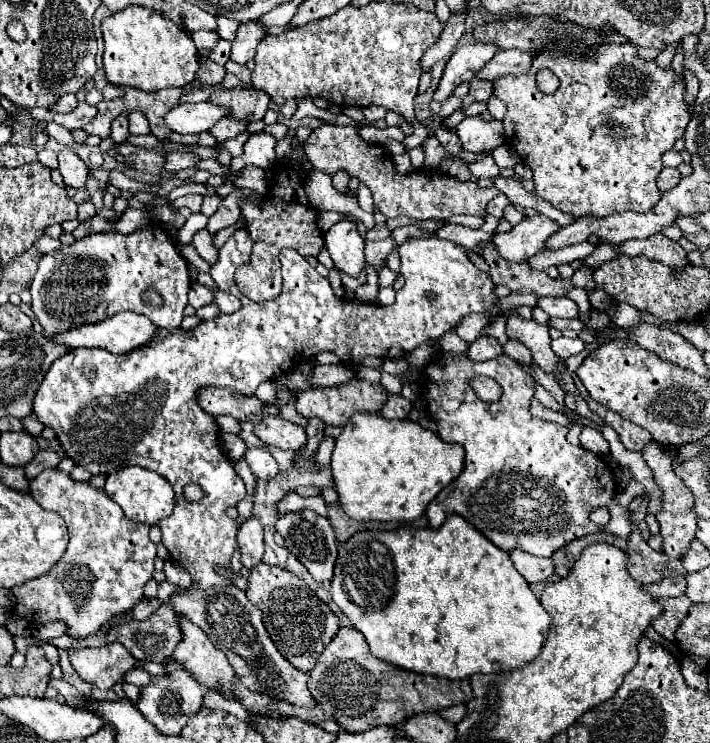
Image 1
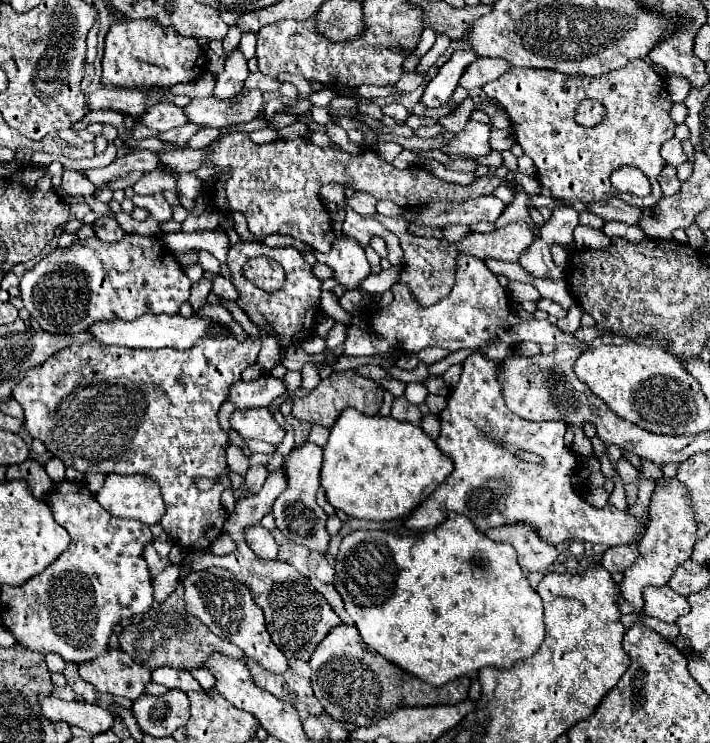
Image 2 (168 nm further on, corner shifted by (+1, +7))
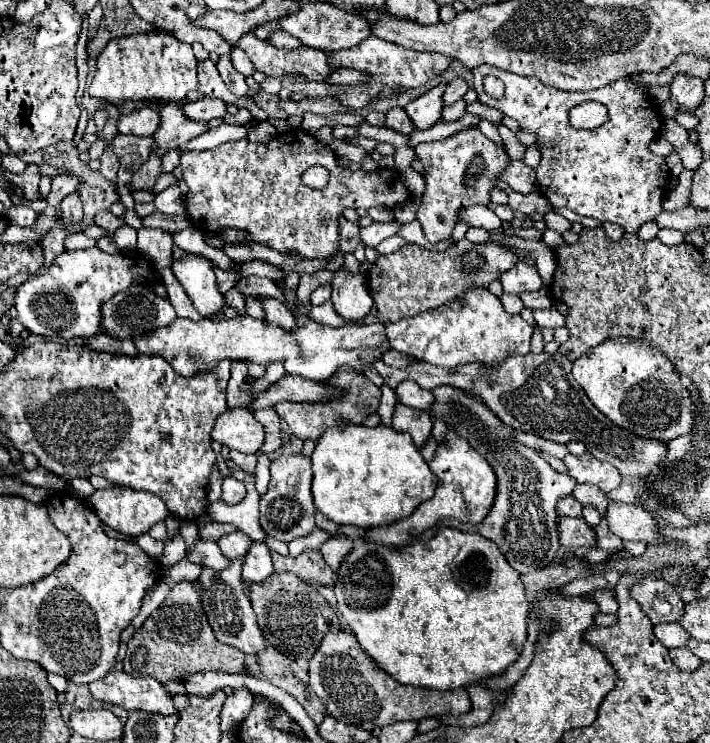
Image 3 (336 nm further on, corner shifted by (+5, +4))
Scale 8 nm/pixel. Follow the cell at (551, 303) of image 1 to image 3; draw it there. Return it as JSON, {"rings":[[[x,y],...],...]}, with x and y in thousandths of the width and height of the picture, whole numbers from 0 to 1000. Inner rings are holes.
{"rings":[[[768,415],[768,417],[751,417],[754,433],[762,441],[787,441],[796,439],[796,425],[790,425],[782,415]]]}

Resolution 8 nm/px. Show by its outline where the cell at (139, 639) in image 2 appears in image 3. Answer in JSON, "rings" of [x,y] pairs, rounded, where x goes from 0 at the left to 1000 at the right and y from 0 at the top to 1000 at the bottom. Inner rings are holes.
{"rings":[[[261,783],[244,789],[227,818],[218,821],[196,848],[190,848],[187,859],[179,864],[173,902],[187,910],[213,910],[232,921],[238,915],[261,915],[263,910],[286,902],[334,907],[342,904],[342,891],[345,880],[339,875],[306,864],[283,818],[280,797],[272,786]]]}

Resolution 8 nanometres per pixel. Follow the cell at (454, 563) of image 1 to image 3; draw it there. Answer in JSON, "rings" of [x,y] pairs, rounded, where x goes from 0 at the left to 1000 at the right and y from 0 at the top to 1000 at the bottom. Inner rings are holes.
{"rings":[[[618,711],[607,727],[570,738],[508,727],[475,764],[469,794],[475,818],[508,872],[565,921],[607,929],[661,923],[669,915],[711,904],[731,886],[742,859],[745,810],[731,773],[717,762],[700,732],[641,711]]]}

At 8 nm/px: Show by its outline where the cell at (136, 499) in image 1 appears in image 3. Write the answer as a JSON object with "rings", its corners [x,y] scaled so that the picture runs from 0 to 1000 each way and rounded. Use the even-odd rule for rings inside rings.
{"rings":[[[156,654],[151,659],[137,659],[125,668],[125,678],[131,689],[156,711],[182,719],[182,721],[199,721],[204,719],[215,705],[232,700],[238,694],[238,686],[232,684],[232,676],[213,662],[199,662],[199,659],[185,659],[176,654]]]}

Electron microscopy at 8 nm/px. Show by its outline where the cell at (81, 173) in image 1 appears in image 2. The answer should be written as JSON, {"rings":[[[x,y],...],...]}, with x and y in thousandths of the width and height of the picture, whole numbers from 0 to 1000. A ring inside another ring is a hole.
{"rings":[[[92,227],[86,252],[89,252],[89,257],[92,257],[94,262],[103,262],[103,265],[131,262],[131,260],[134,260],[134,249],[125,246],[111,230],[100,230],[100,227]]]}

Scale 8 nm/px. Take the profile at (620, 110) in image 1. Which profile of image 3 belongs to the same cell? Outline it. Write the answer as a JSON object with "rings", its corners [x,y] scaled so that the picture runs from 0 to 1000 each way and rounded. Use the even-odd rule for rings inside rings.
{"rings":[[[694,89],[669,92],[666,100],[666,118],[675,127],[675,137],[725,159],[734,175],[756,183],[754,197],[762,205],[762,218],[754,226],[756,253],[776,277],[796,277],[818,291],[872,301],[880,312],[894,312],[906,299],[920,296],[925,285],[931,285],[942,226],[937,213],[923,210],[914,202],[914,194],[928,183],[934,156],[911,121],[900,110],[892,110],[889,102],[832,124],[796,124],[768,116],[756,105],[728,102]],[[683,102],[700,102],[708,108],[708,132],[697,135],[680,121]],[[824,135],[841,135],[858,148],[858,162],[846,175],[804,172],[801,145]]]}

